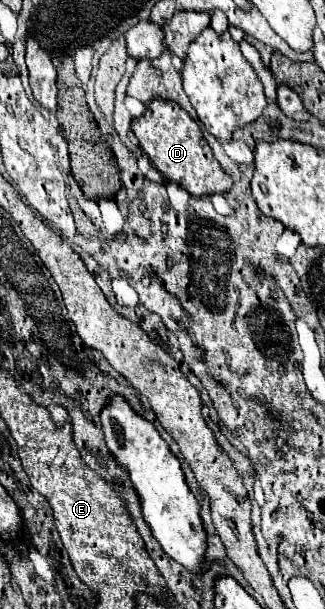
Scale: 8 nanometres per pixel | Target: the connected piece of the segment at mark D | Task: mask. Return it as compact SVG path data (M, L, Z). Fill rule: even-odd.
M152 100L146 106L146 112L140 118L132 120L132 132L138 138L138 146L152 160L158 172L168 180L186 188L192 196L210 196L226 194L232 188L232 180L220 168L212 156L212 148L204 140L198 124L170 100Z

